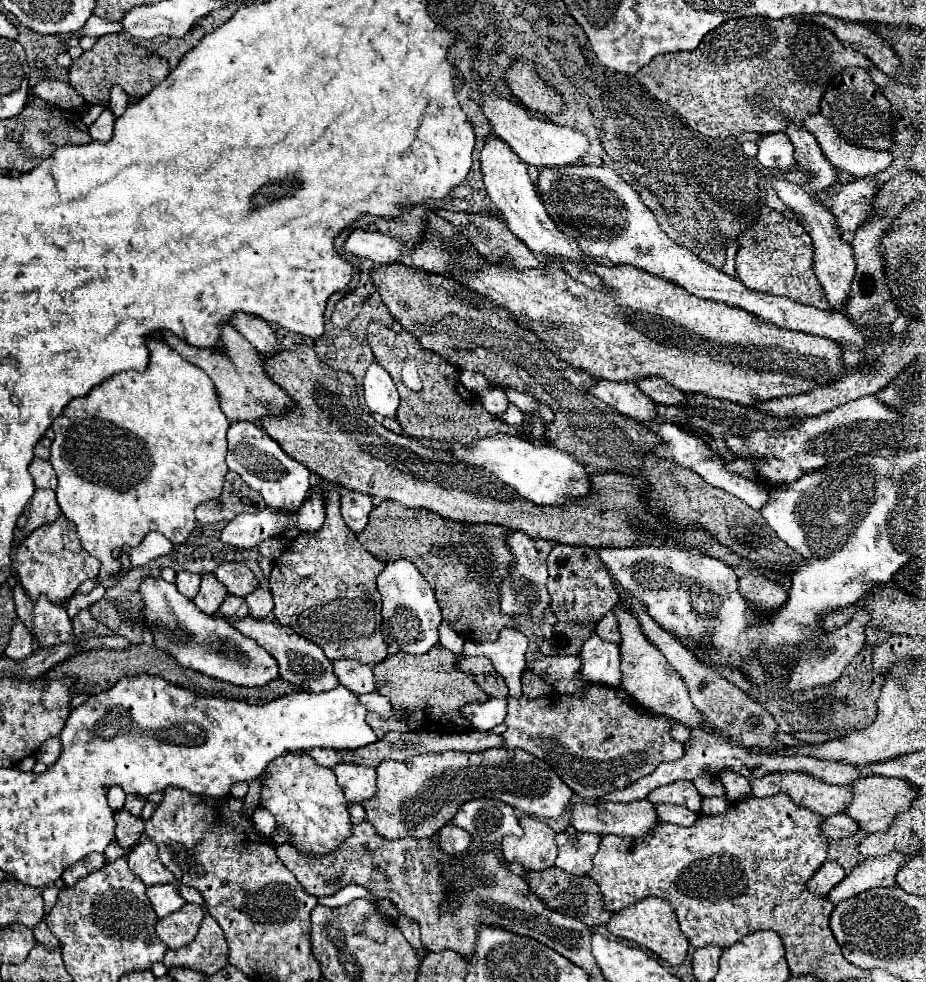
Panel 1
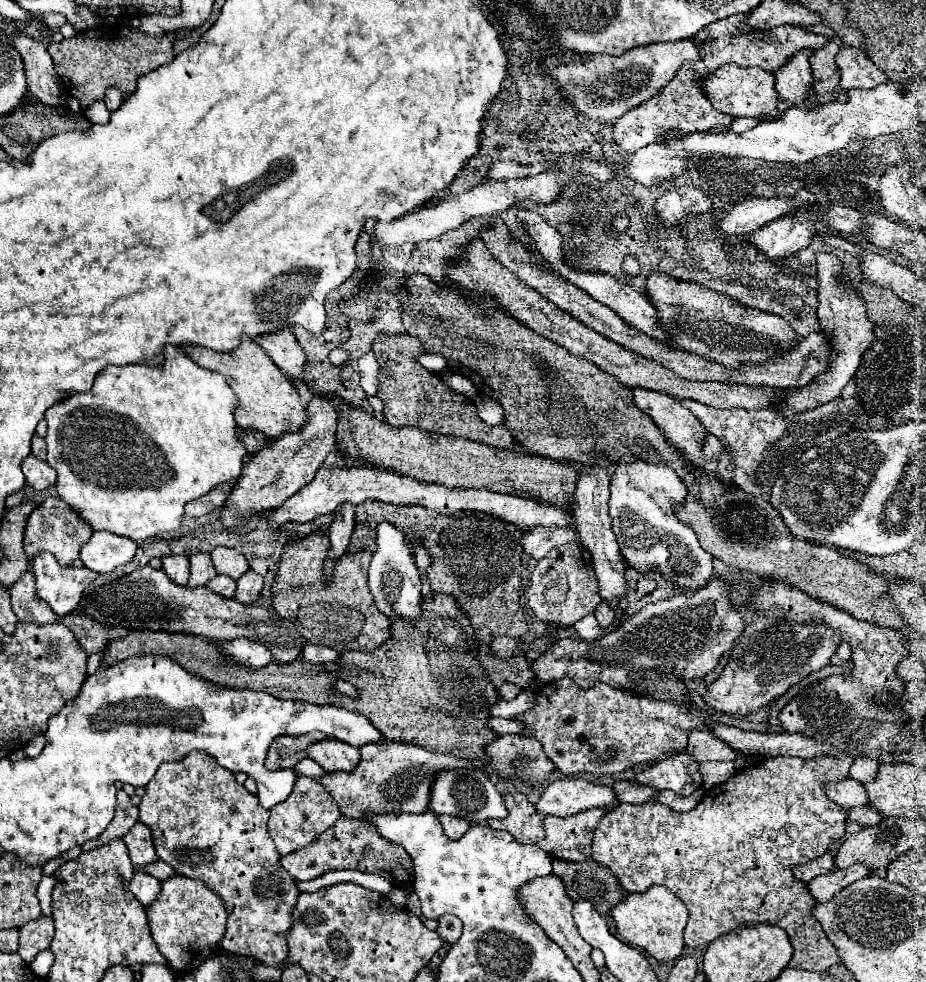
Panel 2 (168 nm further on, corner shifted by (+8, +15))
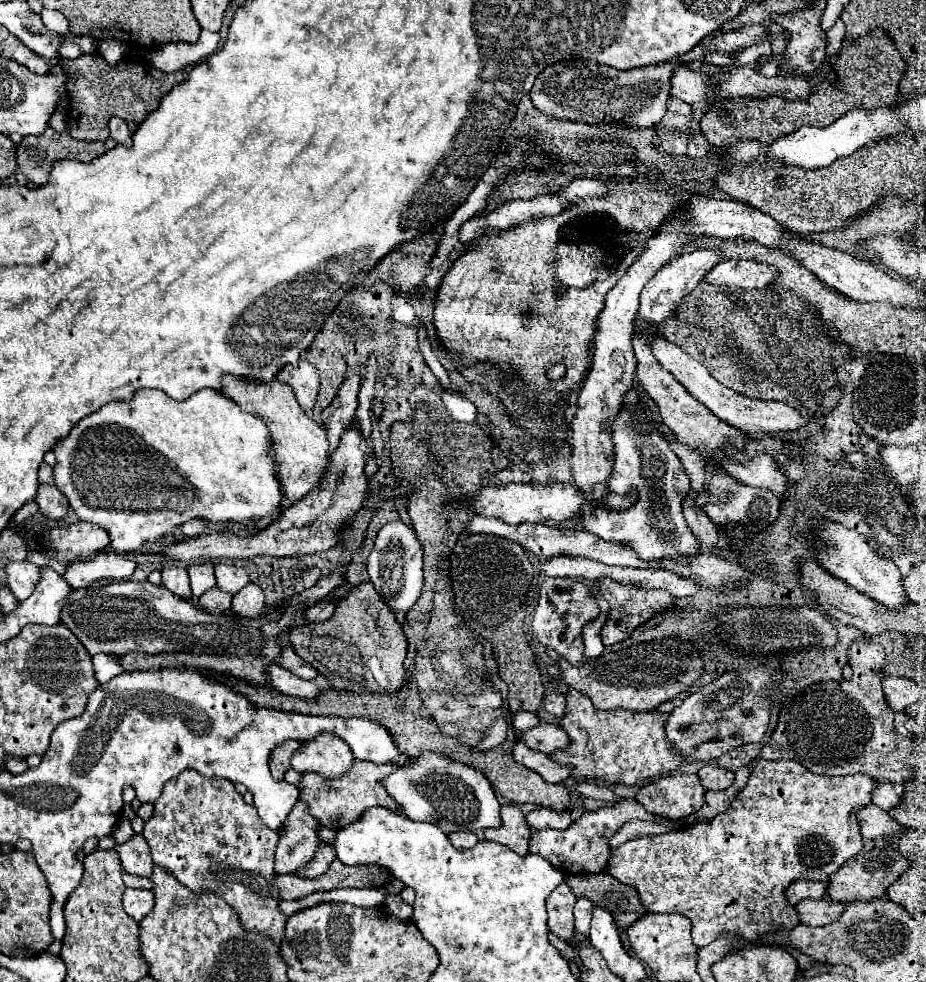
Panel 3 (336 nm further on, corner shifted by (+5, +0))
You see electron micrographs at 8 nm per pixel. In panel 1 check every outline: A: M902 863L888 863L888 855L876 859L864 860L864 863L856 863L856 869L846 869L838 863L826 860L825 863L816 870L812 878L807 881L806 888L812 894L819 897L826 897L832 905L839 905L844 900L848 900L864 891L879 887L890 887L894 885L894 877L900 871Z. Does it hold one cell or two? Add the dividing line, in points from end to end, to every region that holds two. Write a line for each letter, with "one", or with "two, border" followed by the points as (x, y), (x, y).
A: two, border (845, 870), (844, 878), (826, 896)

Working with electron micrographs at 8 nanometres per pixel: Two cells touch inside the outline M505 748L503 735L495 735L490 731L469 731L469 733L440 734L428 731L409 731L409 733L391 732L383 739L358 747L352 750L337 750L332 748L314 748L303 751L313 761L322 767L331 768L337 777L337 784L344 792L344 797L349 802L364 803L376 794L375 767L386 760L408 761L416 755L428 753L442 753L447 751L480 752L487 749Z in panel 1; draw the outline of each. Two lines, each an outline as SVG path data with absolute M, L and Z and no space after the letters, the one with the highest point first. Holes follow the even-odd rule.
M409 731L409 733L391 732L386 734L383 739L358 747L352 750L337 750L332 748L314 748L303 751L308 754L318 765L327 768L333 768L337 763L356 763L357 765L365 765L366 767L375 768L386 760L392 761L408 761L416 755L428 753L442 753L447 751L464 751L464 752L480 752L487 749L505 748L503 735L495 735L490 731L469 731L469 733L451 733L440 734L428 731Z
M337 763L331 768L333 775L337 777L337 784L344 792L344 797L349 802L364 803L376 794L376 771L375 768L357 765L356 763Z

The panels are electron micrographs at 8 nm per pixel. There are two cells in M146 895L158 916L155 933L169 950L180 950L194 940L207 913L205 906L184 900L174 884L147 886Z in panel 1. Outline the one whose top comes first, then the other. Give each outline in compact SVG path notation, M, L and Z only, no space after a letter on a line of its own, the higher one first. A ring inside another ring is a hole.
M162 884L147 886L146 895L151 903L154 913L159 918L179 911L180 907L187 903L174 884Z
M187 902L179 911L158 918L155 933L169 950L180 950L194 940L206 913L205 906Z

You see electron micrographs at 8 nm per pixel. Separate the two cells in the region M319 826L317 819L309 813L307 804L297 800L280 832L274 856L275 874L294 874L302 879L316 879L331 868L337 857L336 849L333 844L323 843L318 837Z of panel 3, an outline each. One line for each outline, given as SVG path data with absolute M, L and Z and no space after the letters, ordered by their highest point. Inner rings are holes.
M297 800L296 805L293 806L293 810L291 810L287 820L284 822L283 830L280 832L280 839L274 856L275 874L294 874L297 869L304 867L306 863L311 861L312 856L317 851L317 847L322 842L317 835L319 826L317 819L314 819L309 813L307 804Z
M320 842L311 861L297 869L294 875L302 879L316 879L331 868L336 857L337 853L333 844Z

